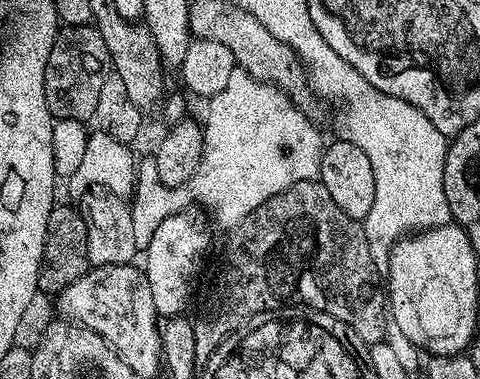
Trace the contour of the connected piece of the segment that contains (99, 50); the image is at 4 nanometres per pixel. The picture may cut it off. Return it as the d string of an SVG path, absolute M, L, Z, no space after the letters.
M92 23L62 27L51 46L45 71L45 97L53 119L92 121L97 114L103 82L107 82L112 72L113 59L107 50L107 42L103 42L103 34L99 34Z

